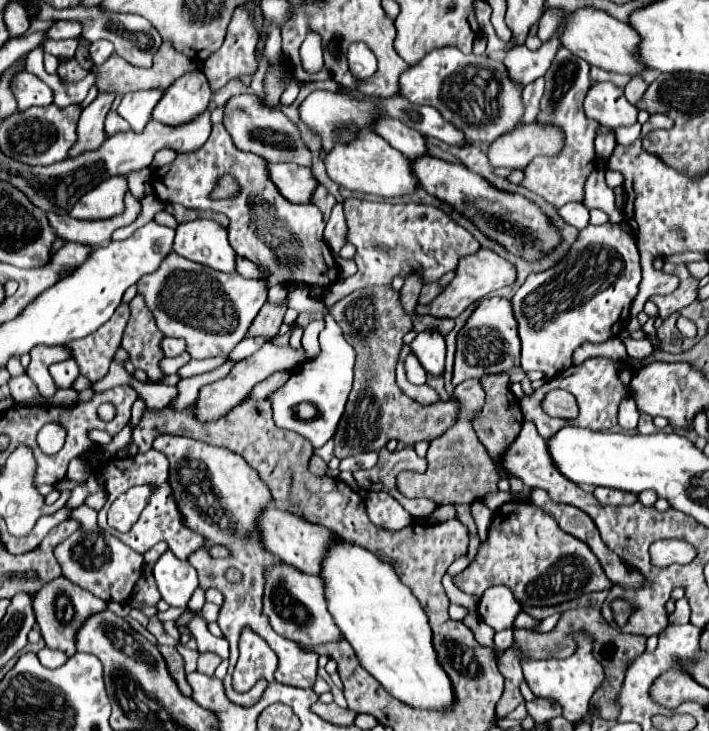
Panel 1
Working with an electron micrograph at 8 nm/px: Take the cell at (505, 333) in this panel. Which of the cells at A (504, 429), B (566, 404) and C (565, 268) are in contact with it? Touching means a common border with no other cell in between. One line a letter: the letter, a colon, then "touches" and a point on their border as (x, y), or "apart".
A: touches (493, 373)
B: apart
C: touches (516, 331)

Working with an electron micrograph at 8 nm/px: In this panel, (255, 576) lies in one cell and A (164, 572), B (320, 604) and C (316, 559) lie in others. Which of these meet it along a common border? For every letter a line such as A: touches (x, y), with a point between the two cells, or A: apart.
A: touches (196, 572)
B: touches (267, 615)
C: touches (262, 535)

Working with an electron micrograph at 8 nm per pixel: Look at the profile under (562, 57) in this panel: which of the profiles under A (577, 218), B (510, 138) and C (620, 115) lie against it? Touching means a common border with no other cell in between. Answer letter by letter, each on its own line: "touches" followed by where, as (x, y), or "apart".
A: touches (570, 202)
B: touches (554, 154)
C: touches (585, 111)

